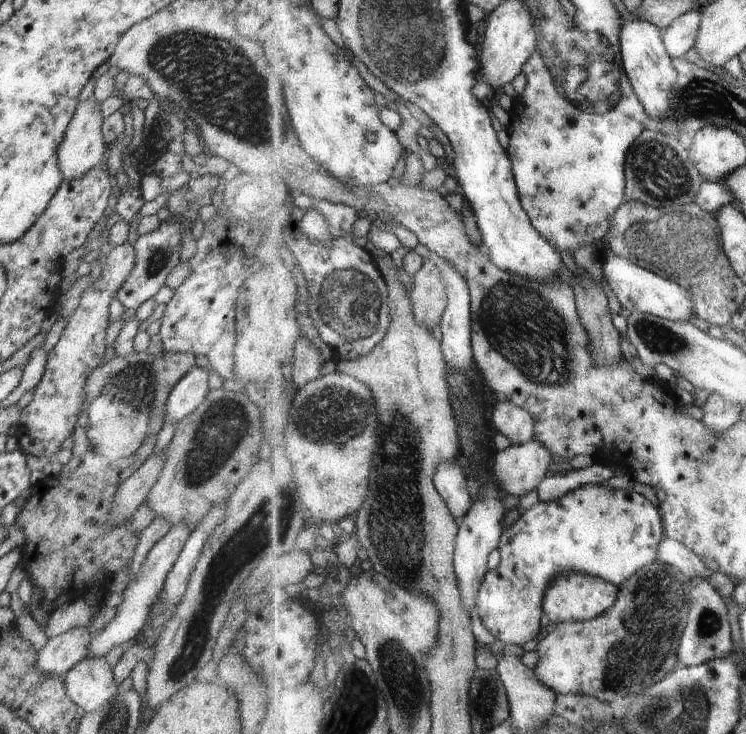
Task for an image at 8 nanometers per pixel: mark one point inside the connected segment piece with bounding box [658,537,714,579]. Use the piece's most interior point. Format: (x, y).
(674, 552)

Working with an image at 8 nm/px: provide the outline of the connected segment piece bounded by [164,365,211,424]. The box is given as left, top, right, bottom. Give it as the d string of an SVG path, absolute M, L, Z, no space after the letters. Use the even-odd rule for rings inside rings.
M194 366L186 376L183 376L172 388L166 402L166 418L164 423L176 424L192 414L210 392L208 382L209 369Z

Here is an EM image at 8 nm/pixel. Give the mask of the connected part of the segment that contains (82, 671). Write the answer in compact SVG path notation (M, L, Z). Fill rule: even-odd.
M104 656L86 657L62 676L68 698L85 713L96 712L118 694L112 669Z

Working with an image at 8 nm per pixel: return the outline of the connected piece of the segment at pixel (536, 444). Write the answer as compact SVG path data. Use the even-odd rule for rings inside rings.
M536 439L531 440L528 444L512 444L503 451L496 451L496 456L491 465L494 472L498 474L504 490L510 492L510 495L518 496L518 498L536 490L548 477L550 464L554 464L552 450L548 450L544 446L544 442Z

